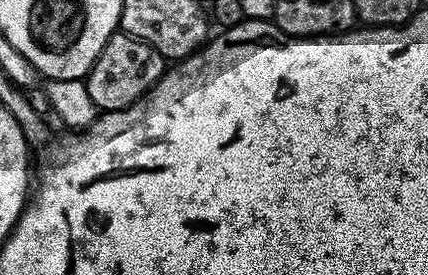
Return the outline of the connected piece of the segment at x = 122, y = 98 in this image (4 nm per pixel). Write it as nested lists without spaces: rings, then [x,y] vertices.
[[[117,30],[105,42],[95,65],[85,77],[89,98],[93,98],[96,109],[116,112],[136,104],[154,84],[163,77],[165,61],[163,55],[145,42],[133,38],[128,32]]]

